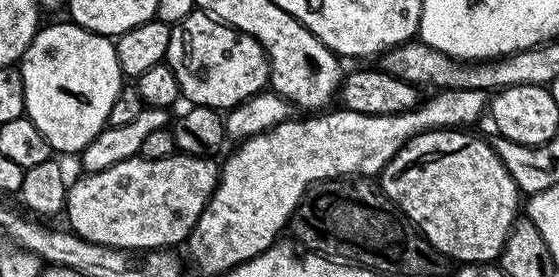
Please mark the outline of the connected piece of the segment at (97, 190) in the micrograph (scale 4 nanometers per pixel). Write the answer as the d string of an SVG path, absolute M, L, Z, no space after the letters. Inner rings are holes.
M175 154L171 157L163 157L162 159L142 159L134 157L127 161L119 161L119 165L111 165L111 169L103 169L92 173L85 173L80 176L82 179L77 184L68 188L65 196L64 218L69 218L67 223L68 230L74 231L80 239L86 239L92 243L99 245L107 245L108 247L118 247L119 249L127 249L128 251L156 251L158 249L173 249L178 245L184 244L189 238L189 234L193 231L193 226L199 221L199 217L203 213L203 209L208 205L209 198L213 196L213 191L217 188L219 178L219 167L212 158L200 159L194 155Z

